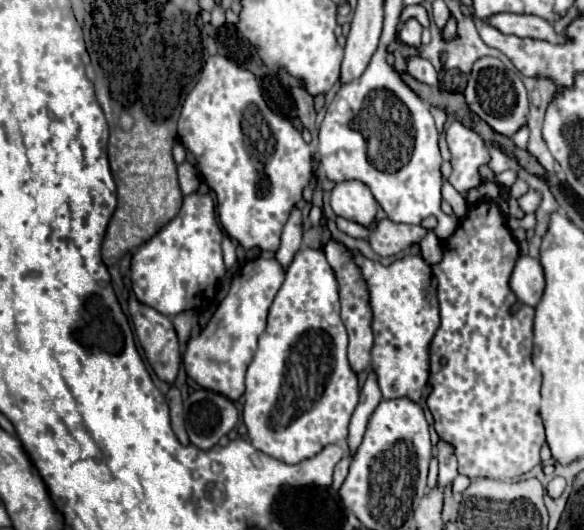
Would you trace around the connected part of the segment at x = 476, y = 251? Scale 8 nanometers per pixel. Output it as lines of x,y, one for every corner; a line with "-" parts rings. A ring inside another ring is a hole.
492,202
470,206
468,216
460,222
452,238
442,242
442,262
432,266
438,280
440,328
430,346
432,394
426,404
438,436
456,448
458,472
470,478
484,476
492,480
510,480
530,472
540,464
540,446
544,444
544,426
538,410
542,378
530,358
534,308
520,306
512,312
516,298
508,290
508,278
518,258
518,244
504,222
504,214
-
438,354
448,360
446,366
438,364

